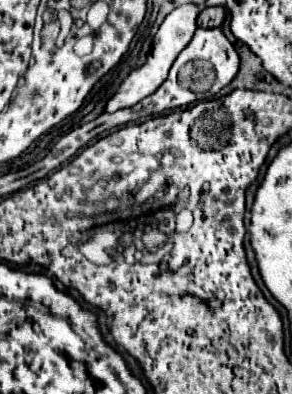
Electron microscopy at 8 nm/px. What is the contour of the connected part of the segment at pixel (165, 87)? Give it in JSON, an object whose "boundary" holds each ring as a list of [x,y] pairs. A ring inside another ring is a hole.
{"boundary":[[[196,29],[190,45],[174,61],[170,75],[160,85],[160,89],[156,93],[148,95],[138,105],[118,110],[114,112],[114,115],[110,113],[108,115],[108,130],[128,123],[136,123],[140,119],[144,121],[144,119],[162,115],[172,109],[190,107],[196,101],[212,99],[224,87],[228,87],[232,83],[232,79],[238,75],[238,71],[240,71],[240,55],[236,53],[234,45],[226,39],[222,29]]]}

